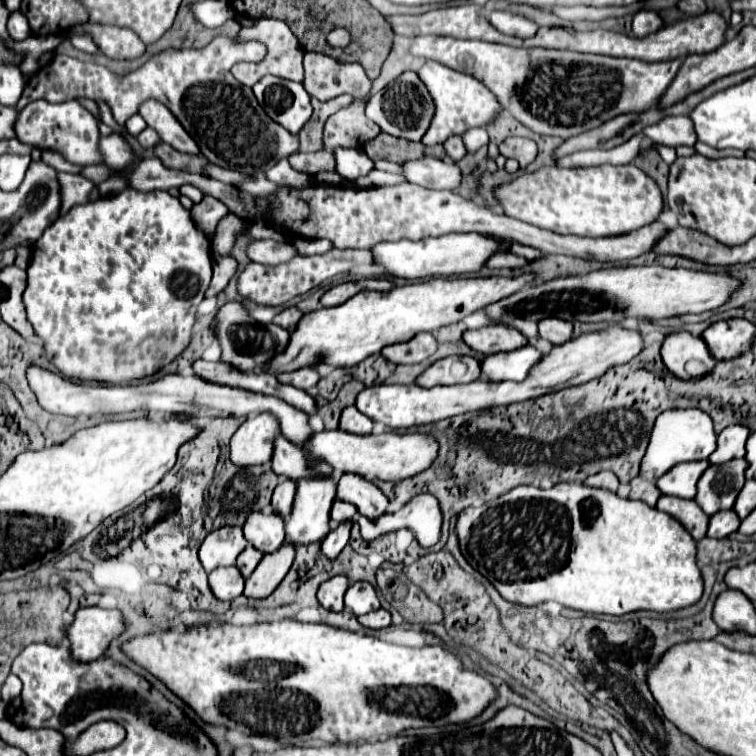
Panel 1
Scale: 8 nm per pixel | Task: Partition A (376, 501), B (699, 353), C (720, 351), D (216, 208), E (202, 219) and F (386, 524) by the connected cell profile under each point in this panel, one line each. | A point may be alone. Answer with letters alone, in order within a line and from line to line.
A
B
C
D E
F

